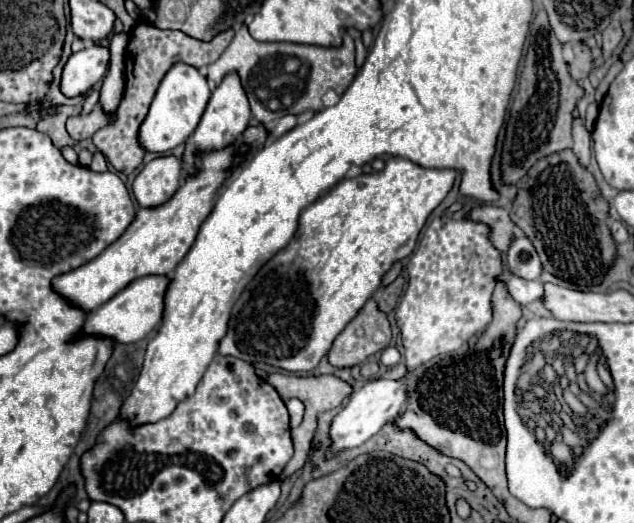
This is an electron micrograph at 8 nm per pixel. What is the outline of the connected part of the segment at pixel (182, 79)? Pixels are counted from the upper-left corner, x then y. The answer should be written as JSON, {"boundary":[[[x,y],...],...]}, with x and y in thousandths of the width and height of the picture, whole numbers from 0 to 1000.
{"boundary":[[[276,120],[257,147],[244,178],[244,189],[238,197],[238,208],[219,243],[219,277],[238,293],[263,293],[279,277],[292,273],[292,266],[308,250],[314,235],[326,205],[330,182],[333,174],[330,174],[326,151],[317,147],[308,128],[292,120]]]}

